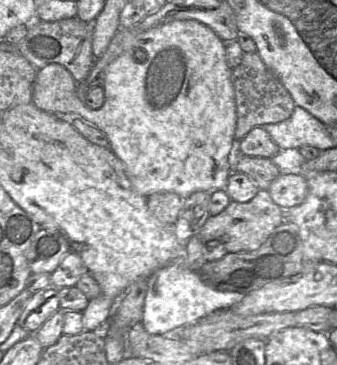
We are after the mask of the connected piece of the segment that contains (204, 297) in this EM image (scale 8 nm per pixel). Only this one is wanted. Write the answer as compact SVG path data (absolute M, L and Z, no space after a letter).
M184 255L167 264L146 279L146 295L140 323L149 335L169 335L217 312L239 303L244 295L217 291L202 282L197 272L184 266Z

